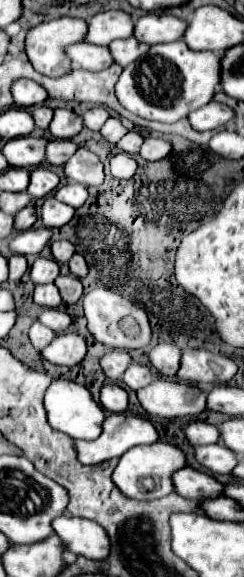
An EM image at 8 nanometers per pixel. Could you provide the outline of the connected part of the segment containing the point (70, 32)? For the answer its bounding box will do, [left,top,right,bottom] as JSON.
[25,18,87,78]

